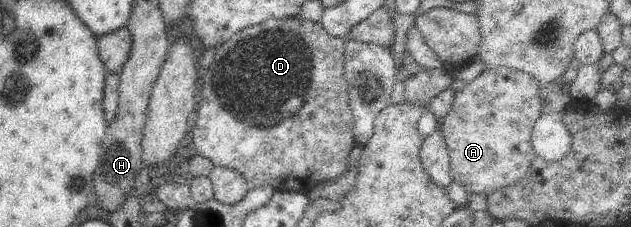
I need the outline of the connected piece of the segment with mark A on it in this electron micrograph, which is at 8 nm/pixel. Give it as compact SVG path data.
M507 67L485 69L473 82L459 85L450 111L442 118L441 130L449 151L453 181L463 185L468 195L480 193L488 197L501 187L526 177L528 168L536 157L531 144L531 133L536 120L543 113L539 98L541 85L541 81L533 75Z

